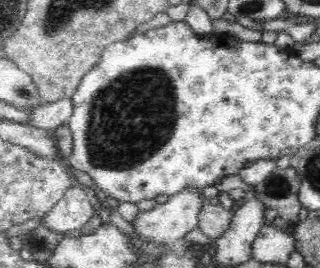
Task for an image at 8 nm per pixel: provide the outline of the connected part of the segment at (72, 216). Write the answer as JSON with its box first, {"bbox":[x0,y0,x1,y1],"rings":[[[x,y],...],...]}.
{"bbox":[41,184,94,234],"rings":[[[74,184],[64,193],[62,199],[43,215],[41,225],[52,232],[69,234],[74,229],[80,230],[84,227],[94,213],[84,187]]]}

